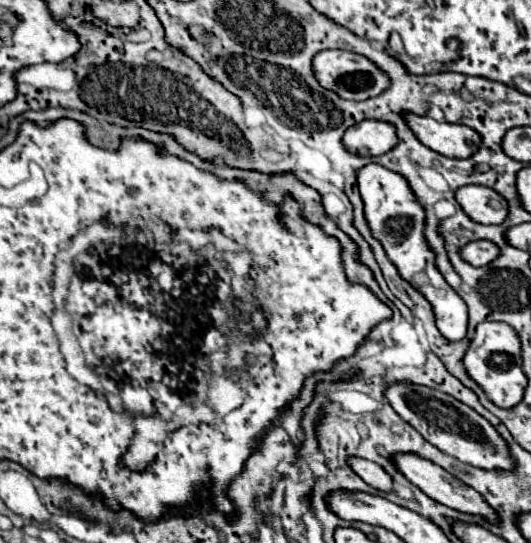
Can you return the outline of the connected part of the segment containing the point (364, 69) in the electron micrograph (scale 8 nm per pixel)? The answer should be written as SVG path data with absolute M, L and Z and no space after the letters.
M333 49L333 51L317 53L313 59L313 71L317 75L317 81L325 89L337 91L337 95L341 95L343 99L353 99L353 101L377 97L391 85L391 79L387 77L387 73L383 73L373 61L369 61L367 57L363 57L359 53L351 53L351 51Z

